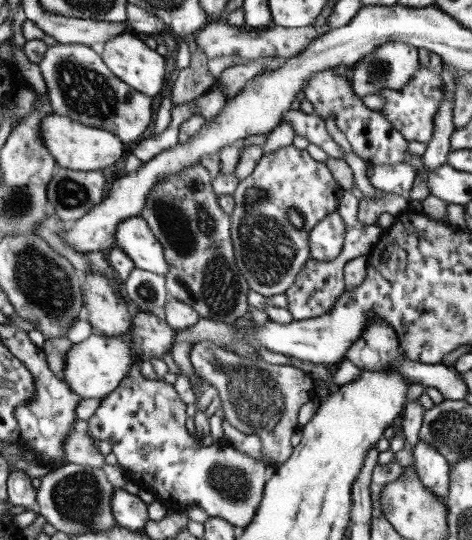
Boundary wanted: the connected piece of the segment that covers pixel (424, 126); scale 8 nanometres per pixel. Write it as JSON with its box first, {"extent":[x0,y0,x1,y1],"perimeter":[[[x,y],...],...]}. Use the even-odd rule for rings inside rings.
{"extent":[378,65,443,144],"perimeter":[[[419,65],[411,80],[400,91],[381,89],[378,94],[384,98],[384,106],[378,112],[397,129],[406,142],[427,144],[430,141],[434,131],[433,117],[443,98],[443,83],[438,73]]]}

